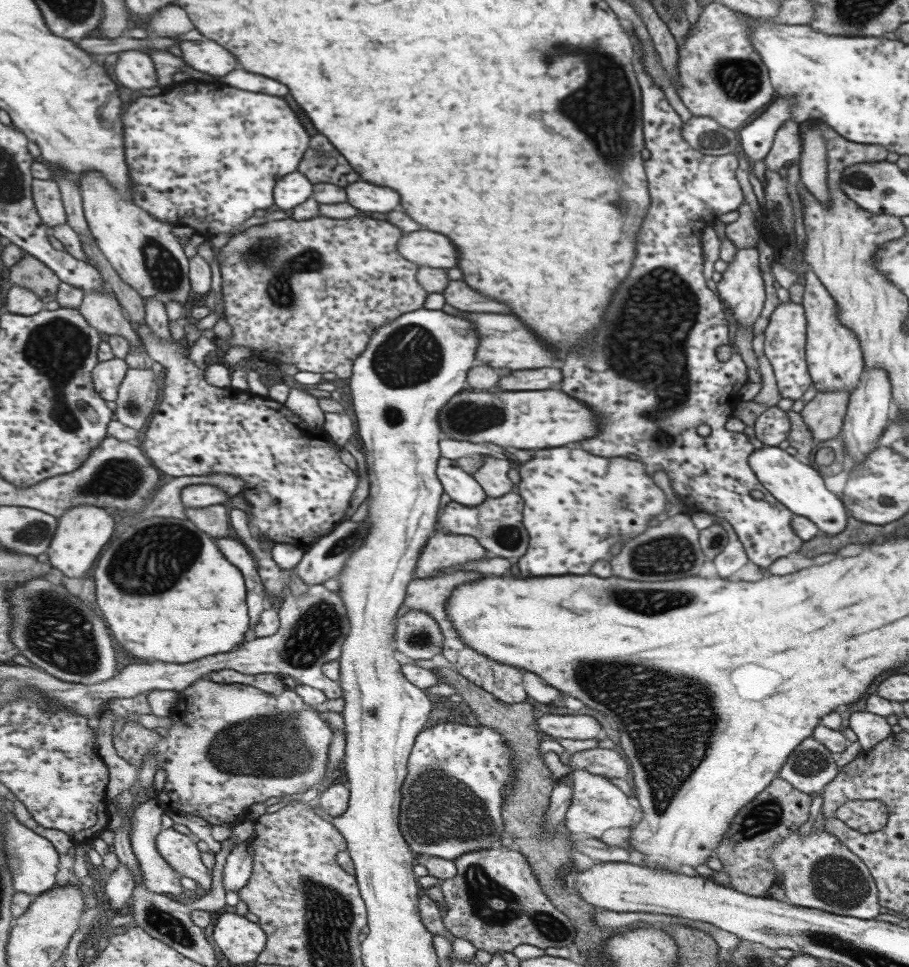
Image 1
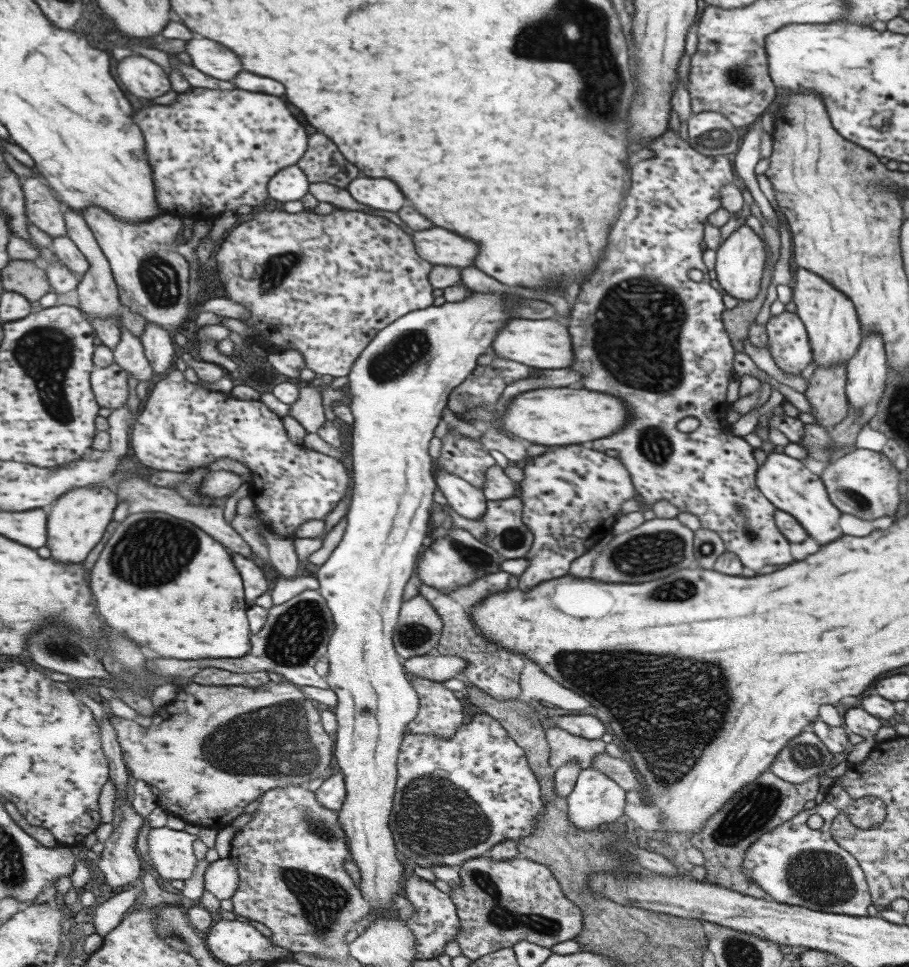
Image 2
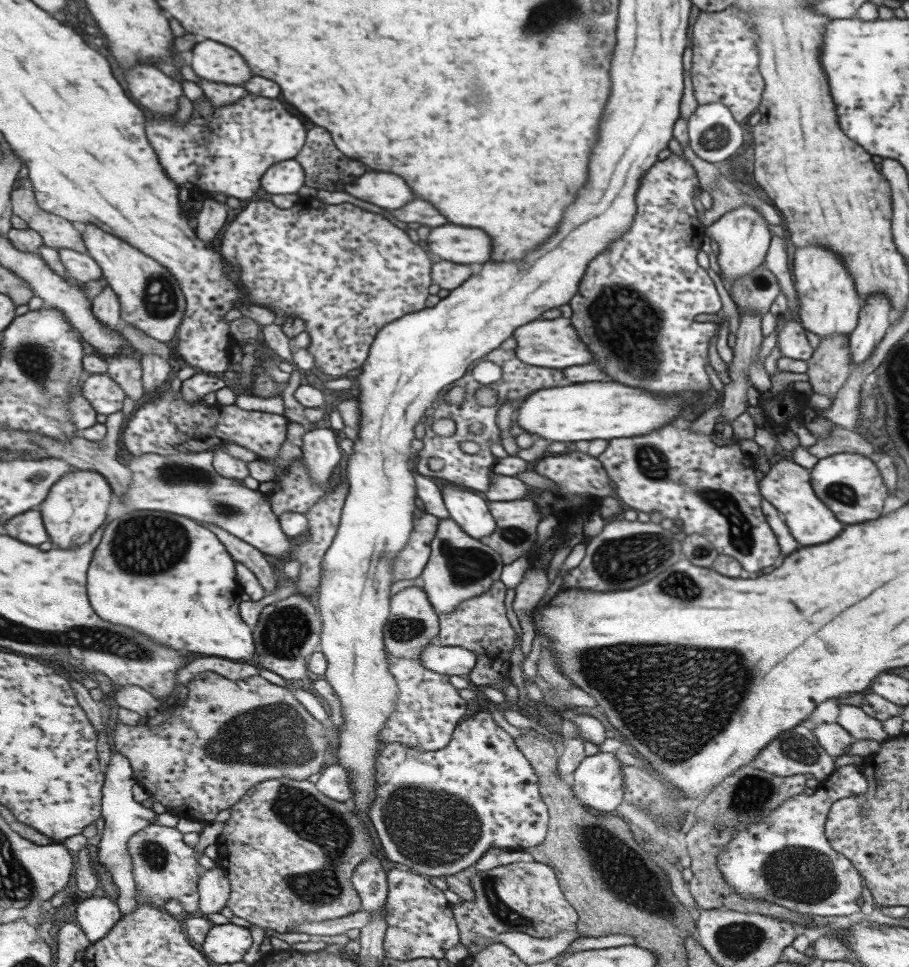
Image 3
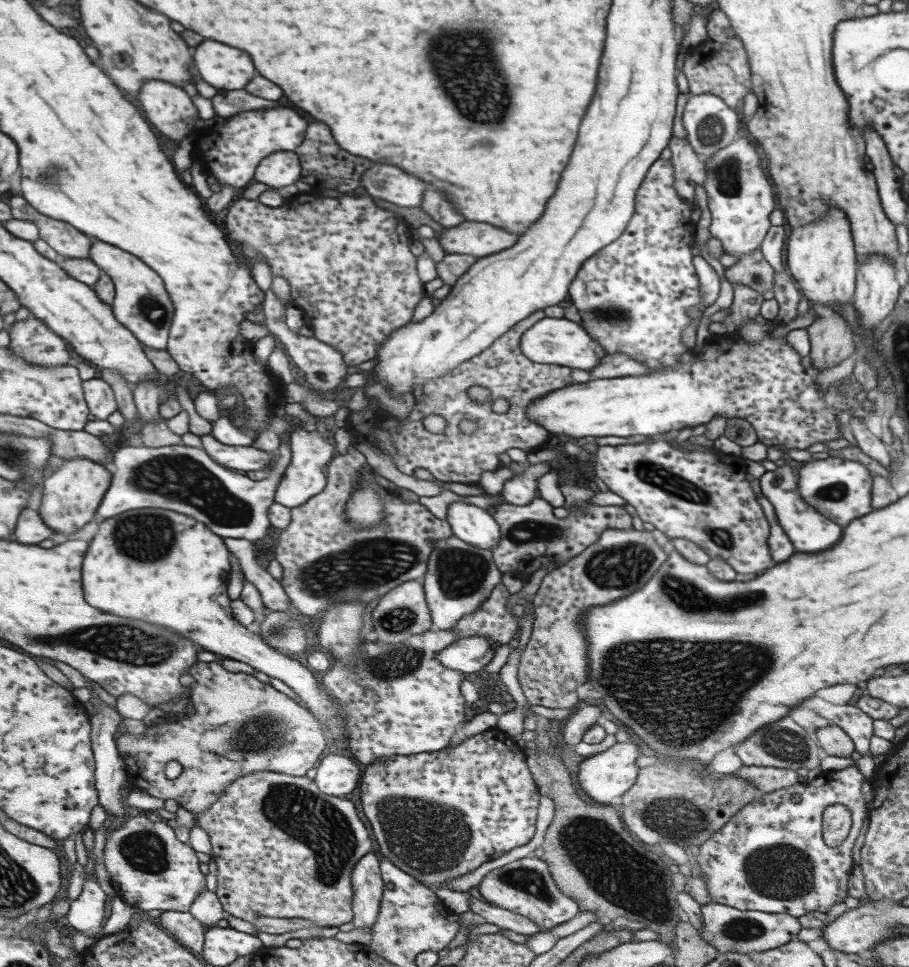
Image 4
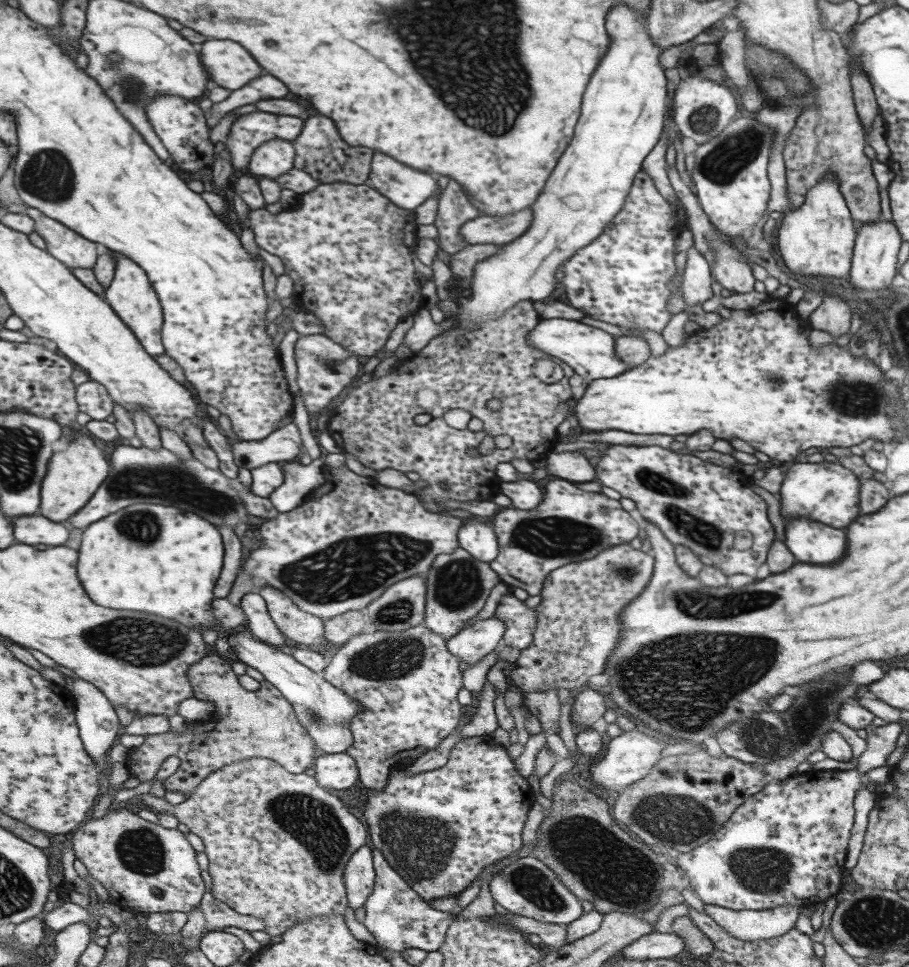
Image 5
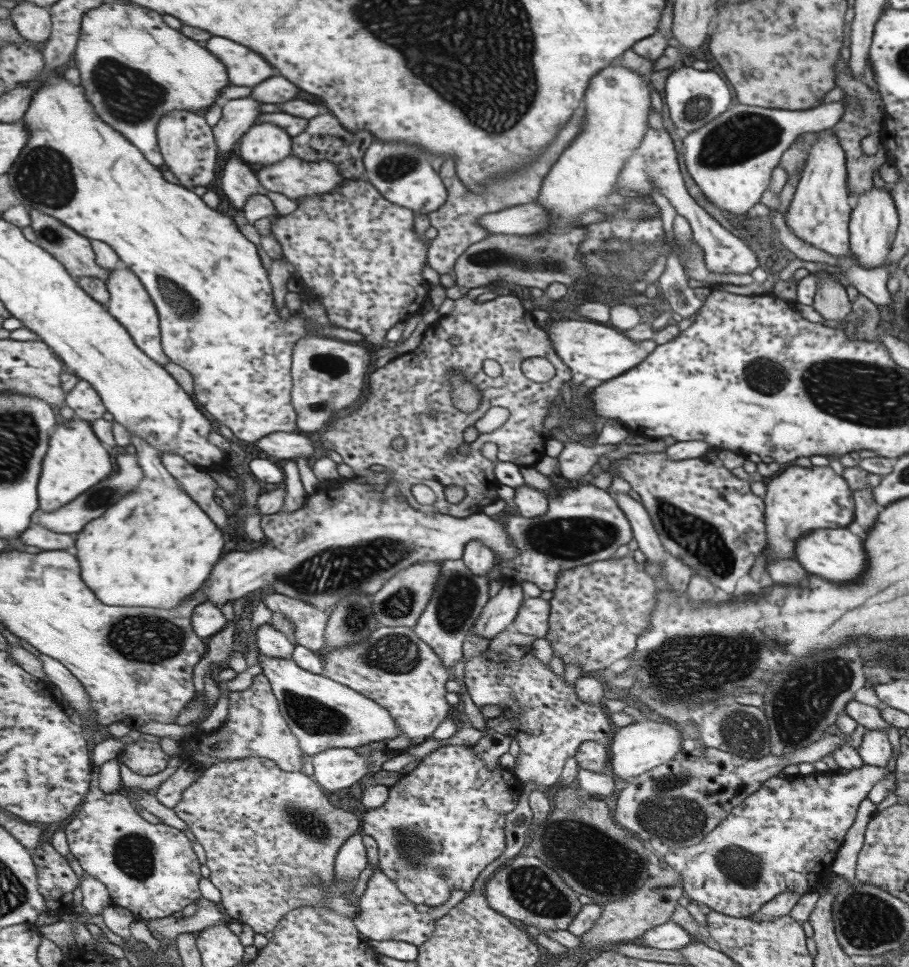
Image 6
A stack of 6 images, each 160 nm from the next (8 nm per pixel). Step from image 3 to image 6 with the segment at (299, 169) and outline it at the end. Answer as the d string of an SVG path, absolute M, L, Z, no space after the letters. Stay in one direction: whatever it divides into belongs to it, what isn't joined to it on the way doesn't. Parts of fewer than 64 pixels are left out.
M257 124L239 142L237 154L253 168L282 162L293 152L293 137L285 128Z

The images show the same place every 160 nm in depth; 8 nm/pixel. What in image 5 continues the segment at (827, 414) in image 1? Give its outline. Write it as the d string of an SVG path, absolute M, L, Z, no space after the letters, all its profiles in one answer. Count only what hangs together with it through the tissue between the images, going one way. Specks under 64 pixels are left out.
M824 295L819 306L808 316L810 329L823 330L834 336L834 340L849 330L851 310L849 306L833 296Z

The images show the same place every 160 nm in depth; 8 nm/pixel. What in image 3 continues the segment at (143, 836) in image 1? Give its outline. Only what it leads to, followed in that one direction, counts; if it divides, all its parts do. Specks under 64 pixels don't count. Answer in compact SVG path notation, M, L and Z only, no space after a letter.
M99 892L81 901L75 912L77 924L91 943L105 938L124 916L115 898L102 897Z

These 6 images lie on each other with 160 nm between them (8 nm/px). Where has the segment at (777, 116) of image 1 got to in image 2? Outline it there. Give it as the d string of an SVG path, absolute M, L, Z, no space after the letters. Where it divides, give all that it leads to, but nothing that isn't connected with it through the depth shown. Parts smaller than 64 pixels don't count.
M755 124L754 127L747 129L745 138L741 141L741 150L738 150L737 154L733 155L733 166L736 167L738 180L743 180L748 189L752 197L751 201L757 204L762 216L778 232L775 212L763 193L759 191L757 181L755 180L756 165L760 162L759 142L761 142L761 131L759 124Z

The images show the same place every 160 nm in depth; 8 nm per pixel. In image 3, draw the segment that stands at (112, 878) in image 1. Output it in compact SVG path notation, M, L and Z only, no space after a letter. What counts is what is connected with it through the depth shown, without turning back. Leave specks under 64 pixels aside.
M120 752L111 755L106 771L105 784L103 787L104 797L102 804L102 818L105 820L104 831L101 833L101 841L98 847L98 859L100 864L110 872L113 883L119 888L119 897L116 901L125 915L135 912L140 905L141 899L136 880L133 858L129 854L129 841L134 834L151 826L157 820L157 812L151 808L145 808L134 797L134 786L137 784L134 770L130 760Z

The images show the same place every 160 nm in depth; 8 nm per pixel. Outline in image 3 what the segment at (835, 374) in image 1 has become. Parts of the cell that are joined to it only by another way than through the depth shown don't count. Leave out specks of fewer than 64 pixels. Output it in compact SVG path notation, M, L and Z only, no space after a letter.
M809 244L795 249L793 262L791 274L793 274L800 325L820 338L829 337L830 334L850 336L852 330L859 324L863 300L855 289L855 283L843 263L843 258L832 249Z

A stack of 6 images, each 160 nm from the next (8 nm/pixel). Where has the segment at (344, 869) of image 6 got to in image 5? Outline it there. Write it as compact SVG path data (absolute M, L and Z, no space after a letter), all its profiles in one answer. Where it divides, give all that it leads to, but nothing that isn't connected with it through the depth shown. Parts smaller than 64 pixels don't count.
M371 844L362 846L353 857L344 872L344 881L348 890L351 908L364 908L373 894L376 885L376 867L374 863L374 847Z

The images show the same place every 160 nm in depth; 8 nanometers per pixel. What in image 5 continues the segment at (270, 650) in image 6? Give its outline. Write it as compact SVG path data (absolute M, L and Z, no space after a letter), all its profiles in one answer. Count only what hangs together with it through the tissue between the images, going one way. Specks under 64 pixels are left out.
M249 592L242 597L240 606L247 616L250 632L255 639L277 648L285 645L287 636L272 620L263 597L257 592Z

